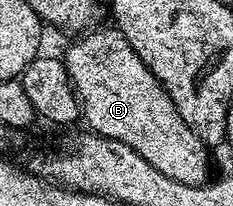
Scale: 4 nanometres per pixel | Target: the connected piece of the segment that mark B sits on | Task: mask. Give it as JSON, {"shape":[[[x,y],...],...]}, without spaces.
{"shape":[[[109,26],[86,33],[69,46],[62,59],[80,99],[83,123],[88,123],[95,135],[126,142],[154,170],[166,174],[166,178],[174,178],[174,182],[186,182],[186,186],[208,183],[209,145],[202,143],[198,134],[182,122],[182,114],[170,102],[170,94],[166,94],[162,82],[134,54],[134,46],[126,42],[119,28]]]}

